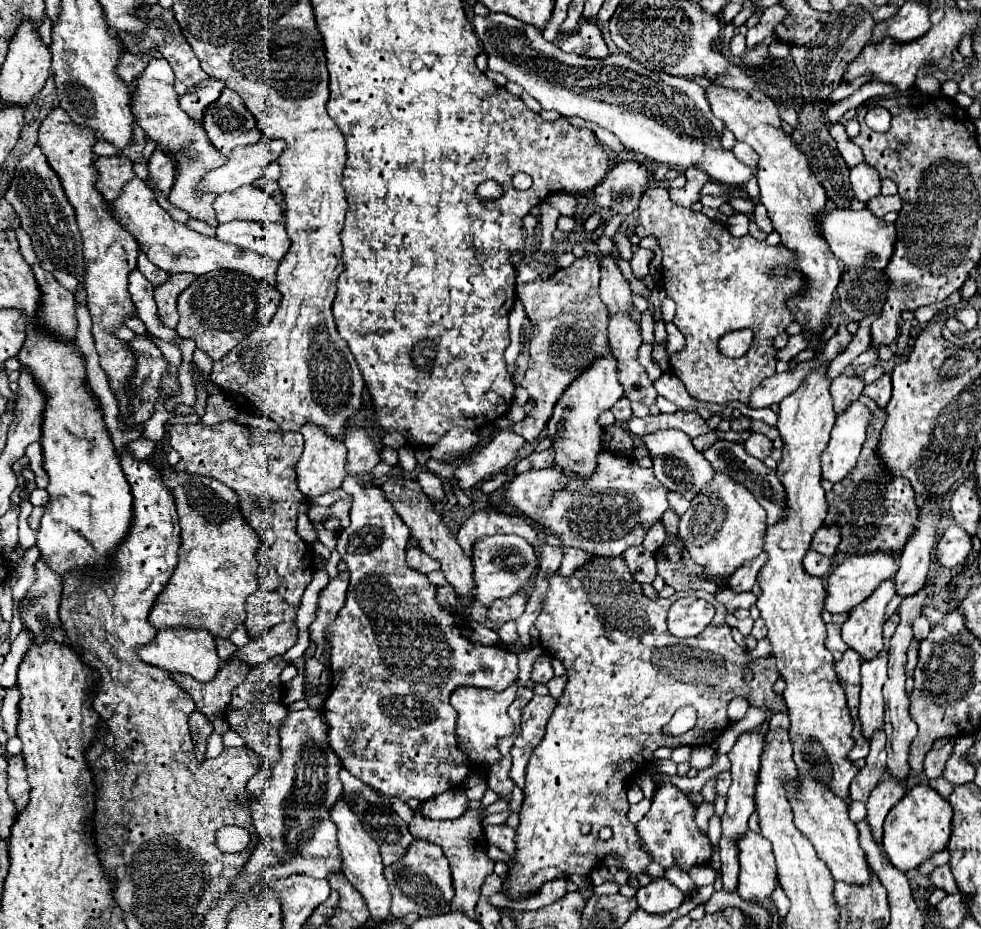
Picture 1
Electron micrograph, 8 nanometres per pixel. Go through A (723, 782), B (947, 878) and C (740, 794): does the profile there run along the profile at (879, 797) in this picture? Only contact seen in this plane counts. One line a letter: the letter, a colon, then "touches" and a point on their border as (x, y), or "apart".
A: apart
B: apart
C: apart

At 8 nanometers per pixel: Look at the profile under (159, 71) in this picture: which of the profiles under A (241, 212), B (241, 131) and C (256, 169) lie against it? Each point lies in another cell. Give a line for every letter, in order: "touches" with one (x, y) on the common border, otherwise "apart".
A: touches (214, 210)
B: touches (210, 141)
C: touches (206, 173)

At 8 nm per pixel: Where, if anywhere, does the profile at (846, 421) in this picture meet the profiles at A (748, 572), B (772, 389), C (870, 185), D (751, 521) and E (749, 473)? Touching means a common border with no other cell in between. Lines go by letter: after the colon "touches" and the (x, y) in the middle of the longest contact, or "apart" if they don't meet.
A: apart
B: apart
C: apart
D: apart
E: apart

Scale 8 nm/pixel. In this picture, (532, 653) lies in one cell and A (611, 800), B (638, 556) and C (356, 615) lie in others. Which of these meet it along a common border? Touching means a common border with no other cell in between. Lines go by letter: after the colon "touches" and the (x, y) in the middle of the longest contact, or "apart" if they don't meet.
A: touches (541, 646)
B: apart
C: touches (517, 667)

